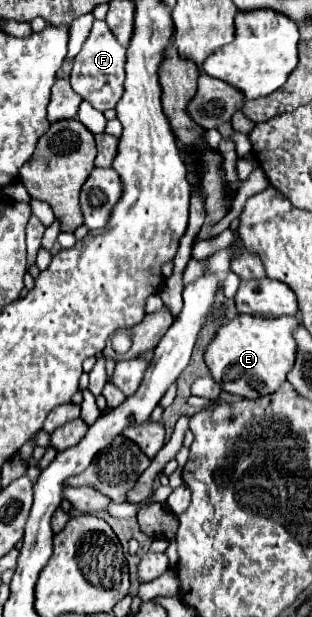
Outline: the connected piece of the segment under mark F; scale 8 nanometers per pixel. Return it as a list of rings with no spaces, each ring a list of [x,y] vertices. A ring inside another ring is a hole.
[[[96,20],[86,44],[82,46],[82,52],[74,58],[70,84],[74,92],[80,94],[84,100],[88,100],[96,110],[104,112],[108,108],[114,108],[124,92],[124,62],[126,62],[126,48],[118,44],[106,20]]]

